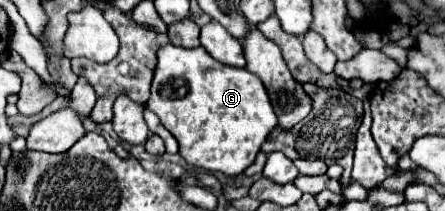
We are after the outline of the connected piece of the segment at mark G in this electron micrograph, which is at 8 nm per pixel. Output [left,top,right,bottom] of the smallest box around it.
[146,44,278,176]

